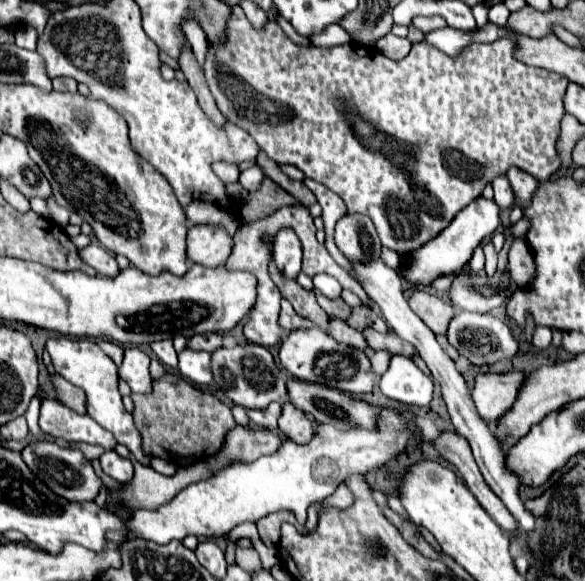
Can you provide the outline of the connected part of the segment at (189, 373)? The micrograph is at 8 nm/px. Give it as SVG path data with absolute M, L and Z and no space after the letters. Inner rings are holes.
M185 348L179 352L179 372L195 384L211 384L211 354Z

